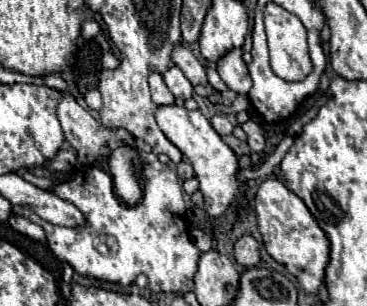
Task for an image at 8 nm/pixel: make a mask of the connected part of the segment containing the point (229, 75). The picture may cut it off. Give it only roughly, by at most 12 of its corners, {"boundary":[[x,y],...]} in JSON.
{"boundary":[[241,48],[217,62],[221,80],[237,94],[249,94],[251,76]]}

